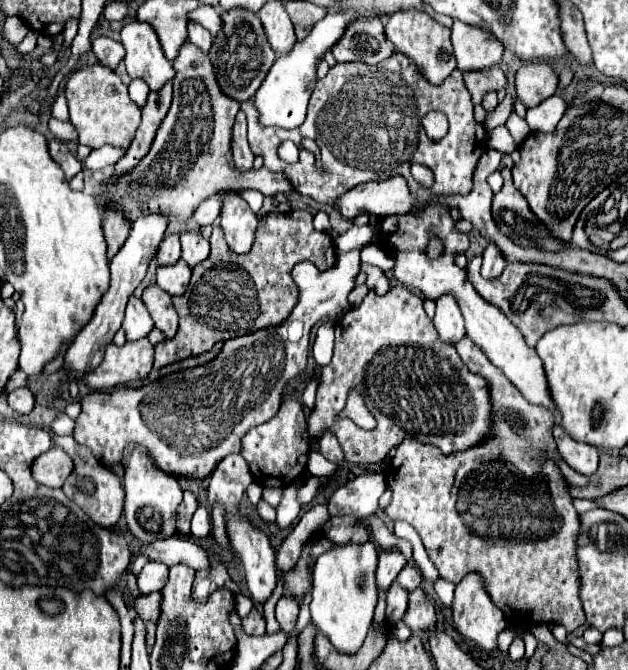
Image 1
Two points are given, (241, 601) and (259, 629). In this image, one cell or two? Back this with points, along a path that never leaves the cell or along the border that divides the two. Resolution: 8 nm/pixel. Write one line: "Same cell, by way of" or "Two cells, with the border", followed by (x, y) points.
Two cells, with the border (242, 619), (244, 619), (245, 617), (247, 617), (247, 615), (249, 615), (249, 613), (251, 613), (251, 609), (255, 605)

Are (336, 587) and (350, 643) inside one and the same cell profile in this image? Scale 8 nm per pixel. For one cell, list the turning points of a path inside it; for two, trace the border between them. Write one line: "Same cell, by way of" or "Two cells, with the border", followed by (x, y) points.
Same cell, by way of (347, 615)

